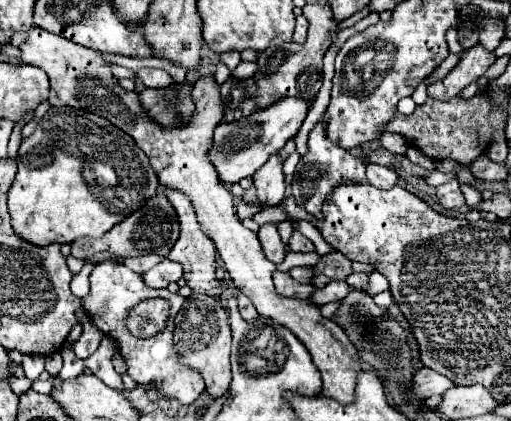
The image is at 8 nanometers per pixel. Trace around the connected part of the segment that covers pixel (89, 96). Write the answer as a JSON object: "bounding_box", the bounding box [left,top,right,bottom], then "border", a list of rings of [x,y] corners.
{"bounding_box":[21,27,363,403],"border":[[[31,27],[27,33],[29,39],[21,45],[21,59],[23,63],[41,67],[47,73],[51,81],[49,103],[53,107],[69,105],[101,115],[113,125],[117,125],[121,131],[131,135],[133,141],[149,157],[159,185],[189,195],[201,231],[215,243],[217,253],[223,259],[233,285],[253,301],[259,315],[265,315],[283,327],[289,327],[309,349],[313,363],[317,365],[323,377],[323,395],[333,397],[339,403],[353,403],[357,375],[363,369],[357,349],[351,345],[351,341],[337,323],[321,315],[317,305],[277,295],[271,279],[275,265],[261,251],[257,235],[243,227],[243,223],[239,221],[233,207],[233,195],[225,185],[221,185],[221,181],[217,179],[217,171],[207,157],[209,147],[213,143],[213,131],[223,119],[219,85],[215,83],[215,79],[203,77],[201,81],[197,81],[197,107],[185,127],[157,127],[157,123],[153,123],[141,107],[139,95],[135,91],[125,91],[117,83],[109,69],[109,63],[103,61],[97,51],[81,47],[59,35],[51,35],[49,31],[41,31],[39,27]]]}

